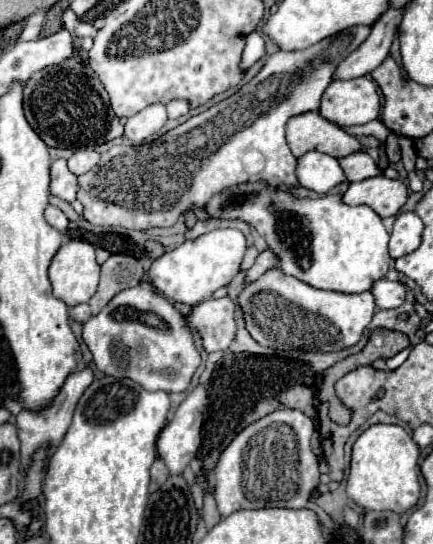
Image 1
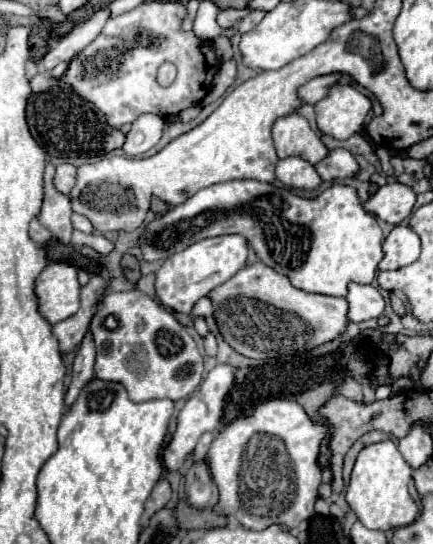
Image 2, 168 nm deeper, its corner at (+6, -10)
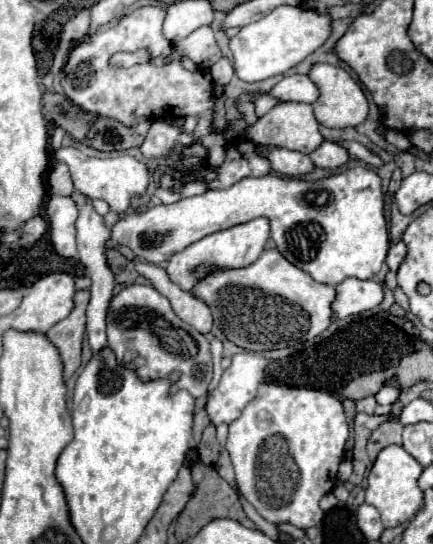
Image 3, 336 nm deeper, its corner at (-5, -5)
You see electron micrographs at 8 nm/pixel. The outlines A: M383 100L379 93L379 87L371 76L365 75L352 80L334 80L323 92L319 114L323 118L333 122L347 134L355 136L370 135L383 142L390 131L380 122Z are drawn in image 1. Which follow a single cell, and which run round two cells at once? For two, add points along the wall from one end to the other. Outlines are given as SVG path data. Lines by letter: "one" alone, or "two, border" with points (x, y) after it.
A: two, border (379, 119), (375, 118), (365, 123), (342, 127)

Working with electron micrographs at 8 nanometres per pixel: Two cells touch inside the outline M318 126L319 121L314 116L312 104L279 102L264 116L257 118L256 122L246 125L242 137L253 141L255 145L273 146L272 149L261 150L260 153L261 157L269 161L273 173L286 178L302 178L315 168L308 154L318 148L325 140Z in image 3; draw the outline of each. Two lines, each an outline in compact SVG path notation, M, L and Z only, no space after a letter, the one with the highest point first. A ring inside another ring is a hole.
M279 102L278 105L274 105L264 116L257 118L256 122L246 125L242 137L248 139L248 141L253 141L255 145L273 146L310 154L312 150L318 148L325 140L318 126L319 121L314 116L312 104Z
M273 147L269 150L261 150L260 155L269 161L273 173L286 178L302 178L315 168L308 154L290 149Z

